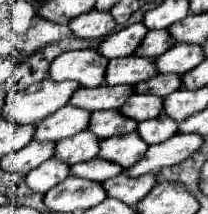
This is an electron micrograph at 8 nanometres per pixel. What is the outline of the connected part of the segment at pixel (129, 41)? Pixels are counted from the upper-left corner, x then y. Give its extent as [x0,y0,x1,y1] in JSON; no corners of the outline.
[98,23,148,59]

